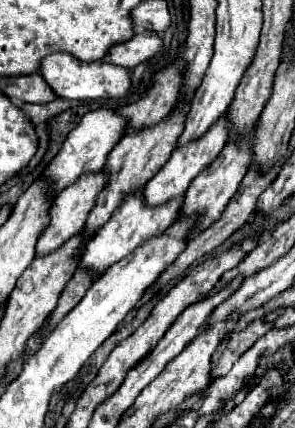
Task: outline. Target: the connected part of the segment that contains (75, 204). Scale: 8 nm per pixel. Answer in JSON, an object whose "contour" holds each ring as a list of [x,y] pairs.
{"contour":[[[97,171],[97,173],[87,173],[87,175],[81,175],[73,185],[65,187],[65,191],[61,191],[61,195],[57,195],[53,207],[51,207],[51,223],[49,227],[45,229],[45,233],[39,237],[37,241],[37,257],[45,257],[49,255],[53,249],[61,247],[61,243],[65,243],[71,235],[75,235],[77,231],[83,229],[87,217],[89,217],[89,211],[93,209],[93,203],[97,203],[97,195],[103,191],[107,183],[107,177],[103,171]]]}

